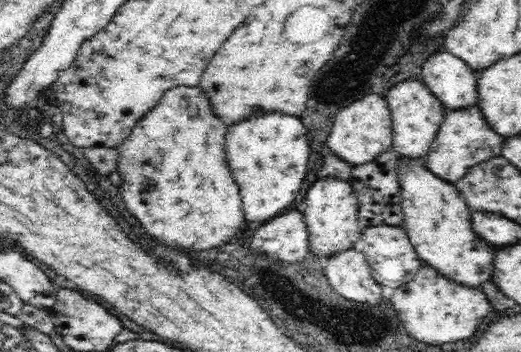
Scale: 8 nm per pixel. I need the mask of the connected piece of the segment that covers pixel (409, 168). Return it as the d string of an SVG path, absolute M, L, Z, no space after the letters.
M403 158L400 163L404 229L420 261L436 269L446 281L476 289L492 277L492 243L484 241L472 227L470 209L454 185L436 179L423 168L422 159Z

